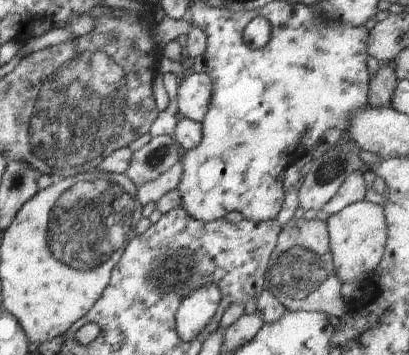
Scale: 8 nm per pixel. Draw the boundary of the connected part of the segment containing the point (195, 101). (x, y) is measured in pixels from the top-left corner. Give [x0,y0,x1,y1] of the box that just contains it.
[177,74,213,123]

